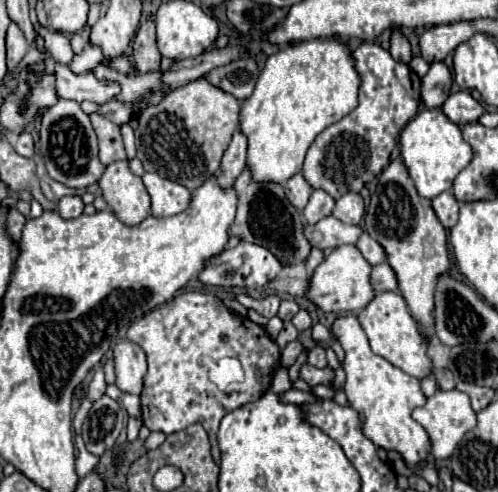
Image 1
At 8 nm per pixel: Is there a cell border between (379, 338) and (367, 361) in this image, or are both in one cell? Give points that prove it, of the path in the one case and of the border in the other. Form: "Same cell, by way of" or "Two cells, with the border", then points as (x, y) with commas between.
Two cells, with the border (355, 314), (361, 323), (362, 329), (364, 329), (368, 336), (372, 351), (406, 373)

